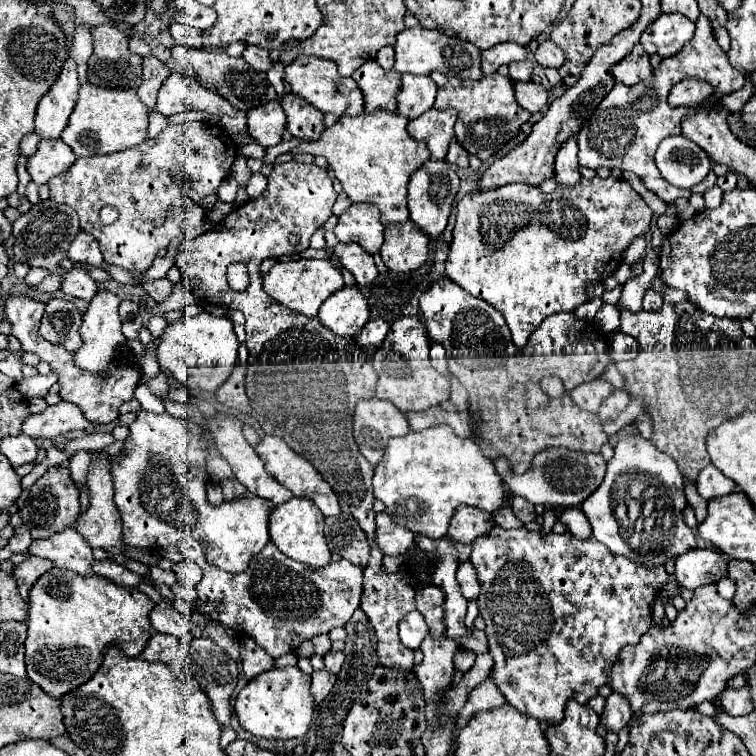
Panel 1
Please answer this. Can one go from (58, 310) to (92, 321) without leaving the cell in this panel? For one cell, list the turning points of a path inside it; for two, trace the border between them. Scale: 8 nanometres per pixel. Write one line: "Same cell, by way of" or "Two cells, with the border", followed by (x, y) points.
Two cells, with the border (75, 352), (78, 351), (78, 349), (80, 349), (80, 347), (83, 345), (83, 341), (79, 332), (80, 327), (82, 326), (83, 315)

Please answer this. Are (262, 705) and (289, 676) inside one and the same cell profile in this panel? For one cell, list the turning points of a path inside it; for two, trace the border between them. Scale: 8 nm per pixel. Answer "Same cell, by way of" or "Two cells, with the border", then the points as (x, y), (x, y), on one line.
Same cell, by way of (277, 690)

